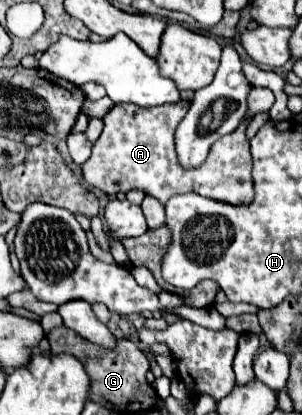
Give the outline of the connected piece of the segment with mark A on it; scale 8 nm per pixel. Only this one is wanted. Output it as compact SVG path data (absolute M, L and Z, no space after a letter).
M188 102L164 104L158 108L140 108L134 104L116 104L104 116L104 132L92 146L92 158L82 166L84 180L106 194L140 188L166 204L176 194L196 192L204 198L230 204L249 204L254 199L252 156L246 138L246 126L212 144L208 158L198 168L184 168L178 162L174 130L188 110Z

